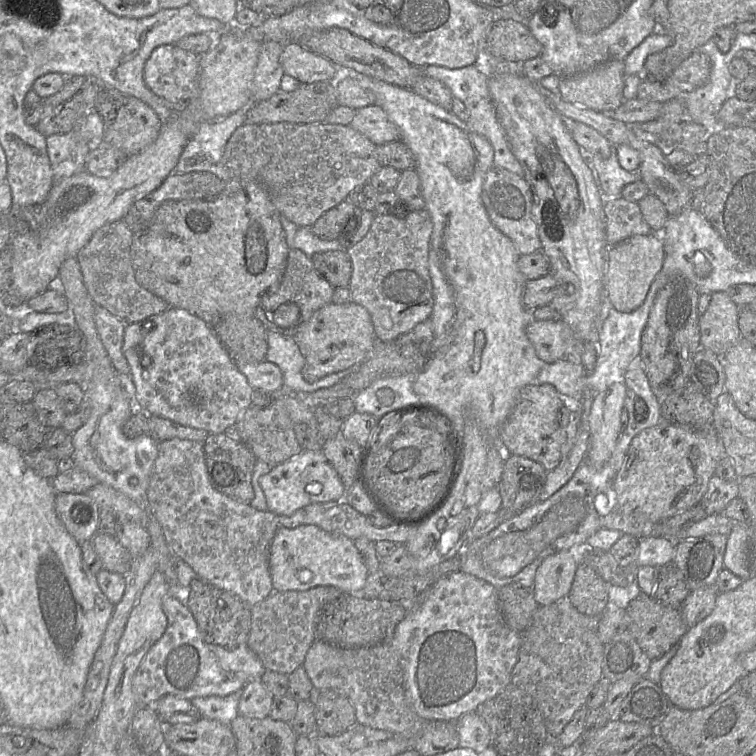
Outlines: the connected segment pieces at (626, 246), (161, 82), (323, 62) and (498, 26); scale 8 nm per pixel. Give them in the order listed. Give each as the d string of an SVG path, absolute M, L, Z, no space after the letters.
M660 233L634 235L607 249L607 268L604 294L609 304L619 312L632 312L639 308L664 262L664 247Z
M177 44L156 47L143 69L146 86L158 97L168 101L189 101L198 93L200 55L180 48Z
M297 41L283 44L280 63L285 74L300 83L335 81L339 78L339 68L328 58L314 53Z
M513 19L495 21L485 41L485 53L509 64L539 57L541 43L532 35L525 22Z

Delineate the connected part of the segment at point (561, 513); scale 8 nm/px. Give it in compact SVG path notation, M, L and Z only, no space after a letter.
M654 401L653 418L649 421L647 418L643 421L635 419L628 433L619 435L611 458L602 468L595 469L584 461L572 478L549 498L525 507L488 534L469 542L459 556L460 571L485 580L497 589L510 583L532 587L536 570L546 557L562 550L581 550L586 546L588 538L602 528L601 516L595 507L597 496L613 488L614 478L623 464L632 439L662 420L660 404Z

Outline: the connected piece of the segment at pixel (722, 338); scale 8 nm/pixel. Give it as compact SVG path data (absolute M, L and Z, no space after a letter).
M727 291L712 293L707 310L699 317L701 347L722 358L736 346L743 339L738 325L739 309Z

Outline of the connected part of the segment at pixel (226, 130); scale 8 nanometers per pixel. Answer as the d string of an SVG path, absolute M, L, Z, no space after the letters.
M245 107L221 120L202 123L186 144L174 172L208 171L225 182L230 181L235 176L222 163L222 156L231 135L244 123Z

